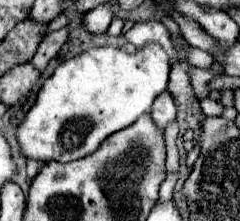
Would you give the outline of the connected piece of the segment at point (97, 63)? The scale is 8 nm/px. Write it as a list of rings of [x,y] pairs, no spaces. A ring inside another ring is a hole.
[[[148,44],[136,54],[112,46],[92,48],[62,62],[44,82],[36,104],[16,128],[24,158],[70,162],[92,154],[110,134],[128,128],[138,116],[150,112],[154,98],[168,86],[168,72],[168,54],[158,44]]]

